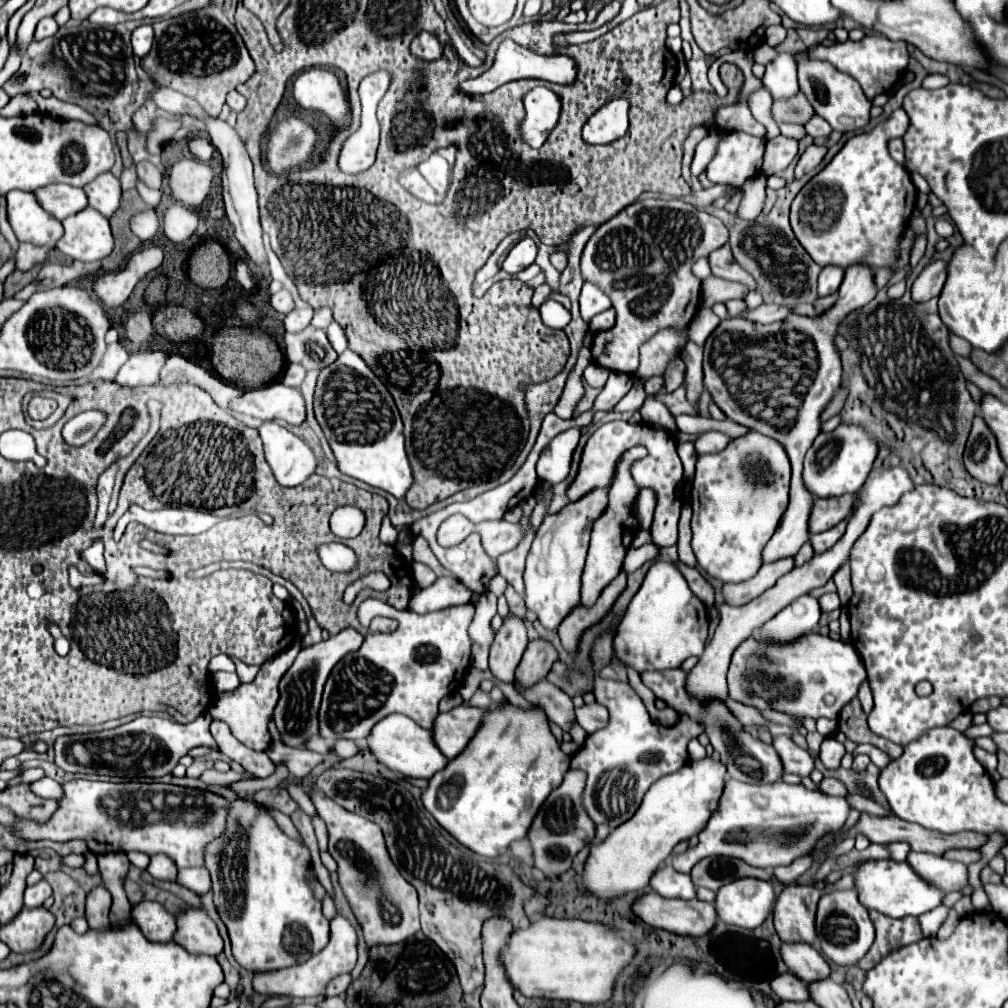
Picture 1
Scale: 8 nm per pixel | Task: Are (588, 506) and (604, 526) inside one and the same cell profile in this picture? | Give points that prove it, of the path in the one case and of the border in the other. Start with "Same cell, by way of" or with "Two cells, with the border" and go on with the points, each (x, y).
Two cells, with the border (581, 602), (582, 574), (591, 540), (591, 529), (594, 522), (603, 514), (603, 511), (605, 511), (609, 504), (609, 489)

